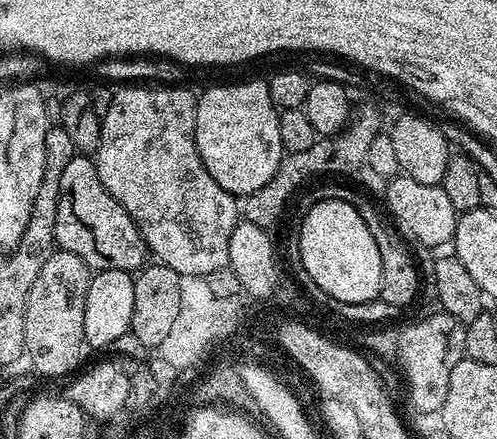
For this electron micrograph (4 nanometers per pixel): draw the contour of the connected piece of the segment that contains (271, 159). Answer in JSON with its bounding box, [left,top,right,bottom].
[195,81,285,196]

